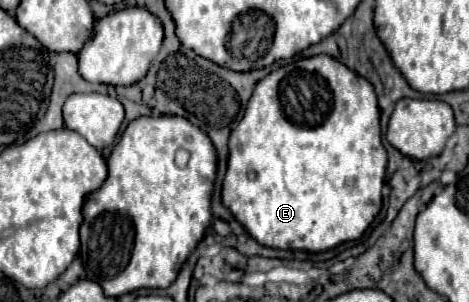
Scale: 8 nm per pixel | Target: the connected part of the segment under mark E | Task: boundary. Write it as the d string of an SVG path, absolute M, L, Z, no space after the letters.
M314 55L308 59L298 59L292 63L286 63L278 69L274 69L270 75L266 75L262 81L258 81L242 121L236 125L236 129L230 135L230 157L228 157L228 171L222 185L222 203L234 213L234 217L246 227L246 231L266 247L276 249L304 249L304 251L326 251L336 247L344 241L354 241L362 237L362 233L368 229L368 225L374 221L382 207L382 185L386 175L386 149L382 145L382 133L380 133L380 111L378 101L372 85L348 69L344 63L336 61L328 55Z

